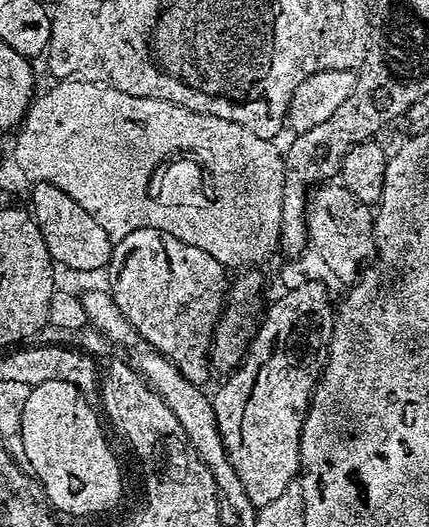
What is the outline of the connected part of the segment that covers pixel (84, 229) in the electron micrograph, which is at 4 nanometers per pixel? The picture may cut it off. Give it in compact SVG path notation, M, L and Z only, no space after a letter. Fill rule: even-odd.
M36 181L30 186L31 205L29 212L34 217L41 231L41 239L45 239L45 247L49 251L52 262L56 266L64 265L75 273L95 273L106 270L111 264L113 242L105 227L100 227L70 195L65 195L61 187L53 187L48 181Z

